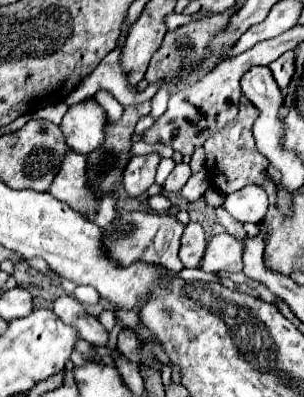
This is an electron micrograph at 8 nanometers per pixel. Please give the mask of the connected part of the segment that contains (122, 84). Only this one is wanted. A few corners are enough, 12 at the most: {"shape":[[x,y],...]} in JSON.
{"shape":[[114,49],[64,99],[80,103],[96,91],[110,91],[120,105],[136,105],[157,93],[128,85],[120,69],[122,49]]}

